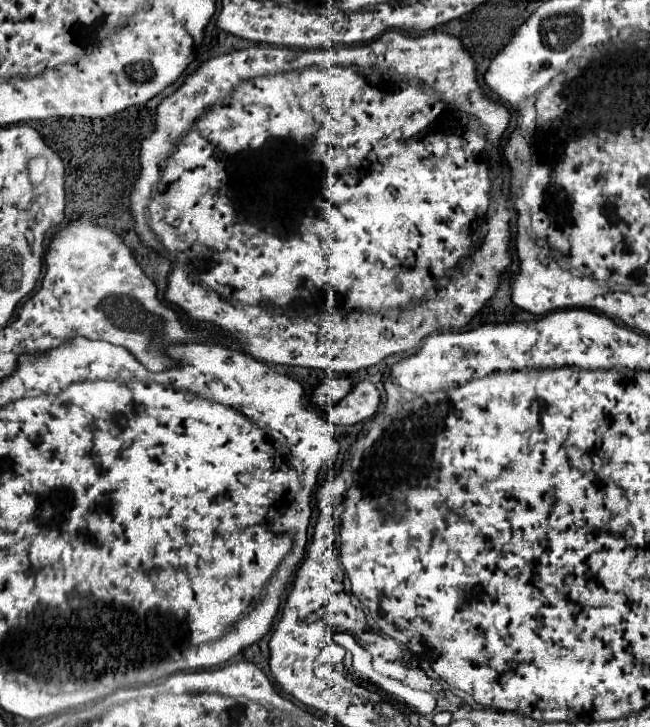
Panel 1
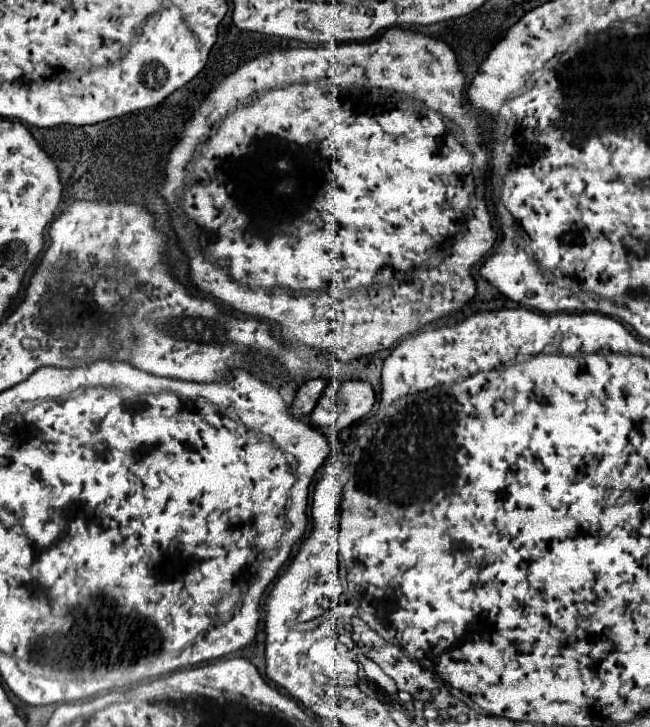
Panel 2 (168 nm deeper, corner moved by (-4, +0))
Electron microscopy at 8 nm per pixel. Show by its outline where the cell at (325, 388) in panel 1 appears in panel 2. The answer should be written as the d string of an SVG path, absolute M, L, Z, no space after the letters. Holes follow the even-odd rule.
M313 379L313 381L307 381L295 395L295 401L291 405L291 413L295 417L307 417L313 407L317 405L317 401L321 399L321 395L325 393L329 385L329 379Z

